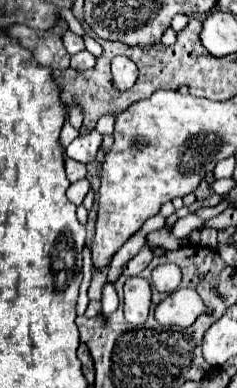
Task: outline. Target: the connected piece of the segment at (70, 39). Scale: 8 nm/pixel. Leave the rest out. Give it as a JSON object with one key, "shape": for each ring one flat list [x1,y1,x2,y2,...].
{"shape":[[69,30,65,32,65,36,63,36,63,42,65,42,65,48,67,48,67,52,73,56,73,54,77,54,77,52,81,52,81,50,85,50,85,44,83,44,83,38,81,36,75,36,75,34,71,34]]}

